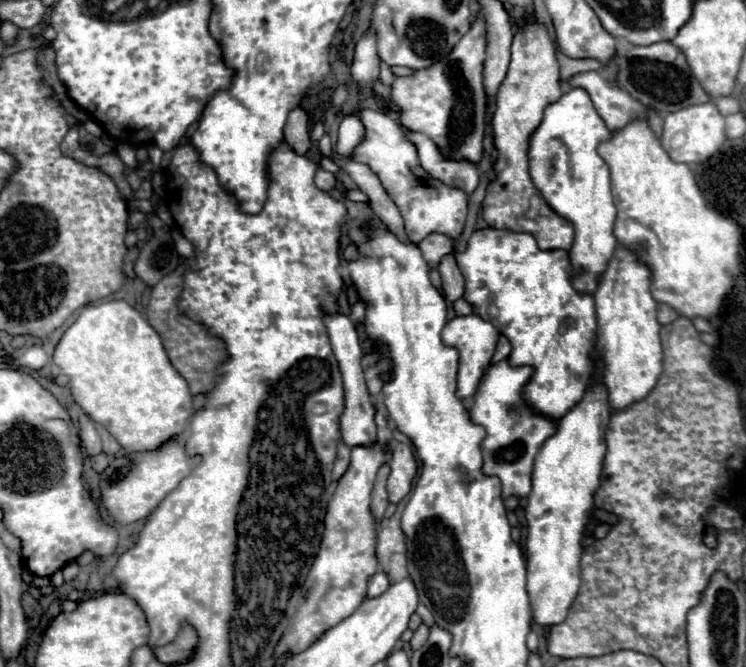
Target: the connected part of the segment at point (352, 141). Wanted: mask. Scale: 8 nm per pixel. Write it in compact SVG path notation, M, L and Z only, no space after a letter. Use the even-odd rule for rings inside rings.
M344 116L340 130L338 130L338 152L344 156L350 156L354 146L362 140L364 128L356 116Z

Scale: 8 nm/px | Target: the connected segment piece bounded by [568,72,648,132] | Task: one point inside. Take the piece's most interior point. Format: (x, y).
(614, 105)

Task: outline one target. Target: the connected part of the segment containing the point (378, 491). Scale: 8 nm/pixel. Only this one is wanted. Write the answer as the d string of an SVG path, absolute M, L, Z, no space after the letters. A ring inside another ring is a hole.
M382 464L376 476L376 484L374 484L374 492L372 492L372 514L376 520L384 518L386 506L388 506L388 494L386 494L386 480L388 480L388 472L390 472L390 464Z

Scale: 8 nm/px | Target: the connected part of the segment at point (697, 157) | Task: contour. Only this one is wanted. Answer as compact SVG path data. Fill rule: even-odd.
M712 102L698 104L698 106L692 106L692 108L682 108L680 112L672 112L664 118L664 132L662 132L660 140L662 140L662 146L672 160L684 162L684 164L704 162L726 140L726 136L724 136L724 116L720 116L718 108Z

